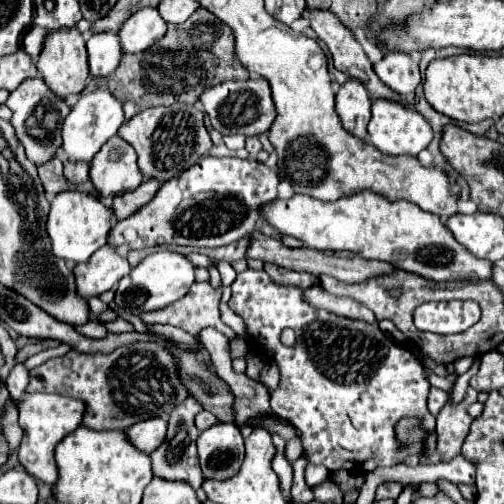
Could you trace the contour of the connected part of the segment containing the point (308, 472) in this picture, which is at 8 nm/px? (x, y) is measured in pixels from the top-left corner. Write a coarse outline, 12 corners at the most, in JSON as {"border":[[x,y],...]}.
{"border":[[307,466],[307,486],[323,482],[329,472],[323,466]]}

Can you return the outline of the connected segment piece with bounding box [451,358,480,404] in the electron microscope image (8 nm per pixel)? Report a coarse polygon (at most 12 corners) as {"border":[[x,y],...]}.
{"border":[[477,358],[466,373],[459,375],[453,389],[453,404],[465,397],[469,380],[478,372]]}

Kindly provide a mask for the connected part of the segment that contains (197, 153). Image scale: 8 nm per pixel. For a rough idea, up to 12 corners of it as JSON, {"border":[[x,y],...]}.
{"border":[[187,104],[141,110],[119,128],[141,174],[179,176],[211,148]]}

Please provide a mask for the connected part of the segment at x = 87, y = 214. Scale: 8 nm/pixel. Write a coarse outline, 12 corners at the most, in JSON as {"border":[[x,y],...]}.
{"border":[[63,190],[51,200],[51,252],[71,266],[105,246],[111,210]]}

